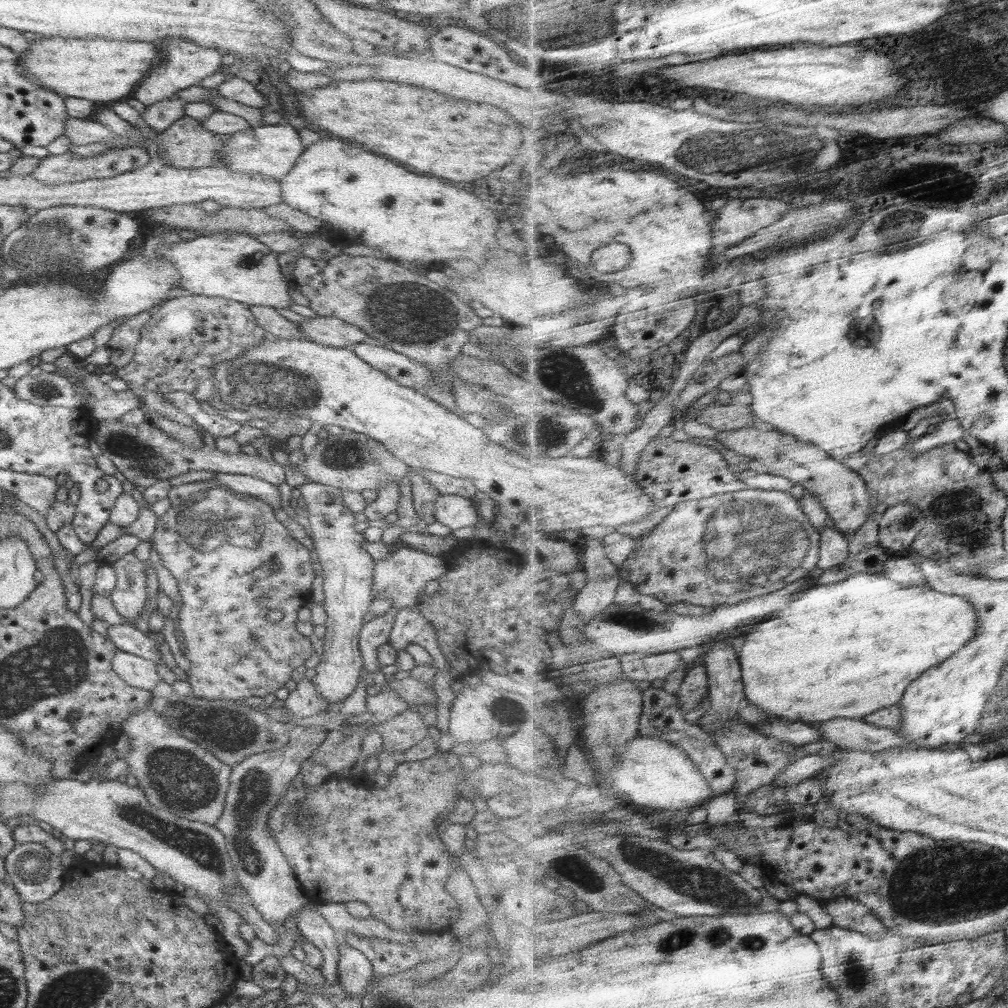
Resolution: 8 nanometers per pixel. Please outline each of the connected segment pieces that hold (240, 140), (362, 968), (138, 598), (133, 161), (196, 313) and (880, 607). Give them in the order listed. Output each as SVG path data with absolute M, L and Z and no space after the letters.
M286 123L285 126L280 124L250 126L246 131L232 133L226 136L223 149L227 152L224 167L232 172L262 175L278 181L290 172L298 157L305 151L305 146L300 142L298 132Z
M349 945L344 946L339 950L338 958L338 984L342 989L346 990L350 995L358 996L359 998L365 992L365 988L372 984L375 973L373 972L373 967L368 961L368 958L351 948Z
M128 553L110 564L117 576L116 586L112 590L110 598L114 603L114 609L120 613L128 622L135 622L135 618L144 611L146 598L146 563L139 560L134 553Z
M132 146L121 149L110 149L102 154L89 157L77 157L72 153L63 153L60 155L49 155L39 162L39 165L32 171L36 180L47 185L59 185L67 182L82 182L88 179L110 178L127 172L132 172L142 168L149 162L150 154L147 149L138 146Z
M181 294L152 308L146 324L140 329L140 337L133 359L122 368L116 368L114 376L122 378L129 385L144 386L154 392L184 391L204 403L217 400L217 386L213 366L223 360L238 358L247 346L261 342L268 333L256 322L247 305L222 297Z
M877 573L877 574L857 574L856 576L853 576L852 578L848 578L848 580L844 580L844 582L838 582L838 584L830 583L830 586L820 586L818 583L815 583L813 586L808 588L808 590L804 590L804 594L800 594L798 597L798 600L794 602L794 604L790 604L790 608L788 610L784 610L782 614L784 616L780 616L780 618L776 618L776 620L770 620L768 622L767 620L764 620L762 622L758 622L755 624L755 631L752 632L752 634L749 634L747 636L747 639L744 643L744 646L741 650L741 666L743 667L743 681L746 683L746 694L747 694L747 702L751 702L751 704L755 704L758 708L761 708L762 710L765 710L766 712L769 712L770 714L775 714L778 718L783 718L784 720L790 720L791 722L800 722L800 723L808 723L810 724L816 724L817 722L828 722L830 720L834 719L840 719L840 718L853 718L853 719L864 719L865 717L868 717L870 714L877 713L878 710L885 709L886 707L894 706L894 704L898 705L898 702L902 700L906 694L906 690L908 690L908 686L914 682L914 680L918 680L926 670L930 670L932 666L938 666L938 664L942 664L942 662L946 662L954 652L958 652L960 648L964 648L968 642L973 641L977 634L980 633L981 628L981 620L978 620L978 614L976 614L976 603L972 604L970 602L970 597L966 598L961 595L950 595L942 593L939 590L936 590L934 588L930 588L930 584L927 584L925 586L928 586L928 588L922 588L922 585L916 586L916 588L902 588L902 590L894 590L894 592L886 592L886 594L880 594L880 598L872 598L872 582L880 582L880 578L882 576L886 576L885 573Z

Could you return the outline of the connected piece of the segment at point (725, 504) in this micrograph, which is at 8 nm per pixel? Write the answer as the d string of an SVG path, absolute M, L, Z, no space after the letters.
M750 489L676 505L661 524L643 535L638 551L620 569L631 569L630 583L640 594L654 596L664 604L686 602L718 608L762 594L778 593L812 575L821 561L821 544L821 532L804 513L800 499L788 491Z

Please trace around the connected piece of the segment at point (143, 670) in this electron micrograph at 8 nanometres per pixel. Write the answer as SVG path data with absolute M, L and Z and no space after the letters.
M117 650L114 653L113 659L111 660L111 665L113 666L114 672L126 683L134 688L141 688L142 690L152 690L156 688L156 684L161 681L158 675L157 664L151 660L146 660L140 656L130 654L127 652L122 652Z

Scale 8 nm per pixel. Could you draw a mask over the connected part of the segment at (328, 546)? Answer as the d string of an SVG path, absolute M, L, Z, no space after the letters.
M309 482L306 484L302 484L302 486L298 487L298 490L300 490L302 498L305 500L306 505L308 505L307 513L309 514L309 519L310 519L310 528L312 529L311 535L309 535L314 541L314 548L317 550L318 554L318 572L320 575L323 577L323 590L324 590L324 596L325 596L325 612L327 613L327 619L325 622L326 626L326 632L325 632L325 637L323 638L324 645L323 645L323 650L324 652L321 654L321 660L320 663L314 668L316 670L316 676L311 680L317 688L317 691L319 692L319 695L327 702L327 708L329 707L330 704L338 703L338 702L343 702L344 699L347 696L350 696L355 690L355 688L358 686L358 678L361 675L361 671L364 669L363 668L363 660L361 657L361 652L359 649L359 634L361 631L361 628L363 627L363 622L364 622L364 616L366 616L369 613L370 609L370 604L372 603L372 585L373 585L373 574L374 574L374 563L375 561L372 559L372 557L369 555L369 552L366 552L366 549L363 547L365 538L363 534L359 534L356 532L354 529L354 523L355 523L355 518L353 516L353 512L350 511L343 502L342 498L342 491L340 491L338 488L332 487L332 486L325 486L322 484L317 484L314 482Z

